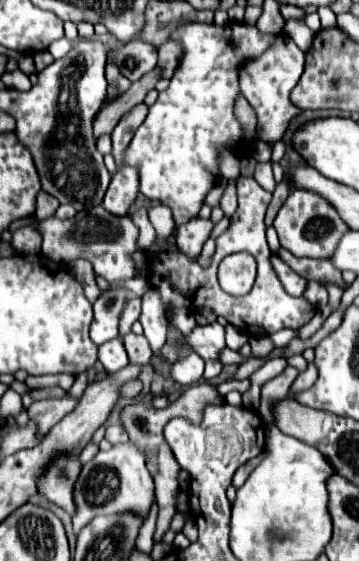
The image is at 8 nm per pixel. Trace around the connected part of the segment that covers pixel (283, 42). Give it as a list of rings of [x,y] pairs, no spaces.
[[[283,33],[283,37],[279,35],[275,45],[269,51],[265,51],[257,61],[241,67],[241,75],[239,75],[241,93],[257,113],[257,131],[259,131],[257,135],[261,141],[267,143],[281,141],[289,123],[297,115],[301,115],[301,109],[297,109],[291,103],[289,93],[297,85],[303,73],[303,65],[305,65],[305,53],[291,41],[291,37]]]

